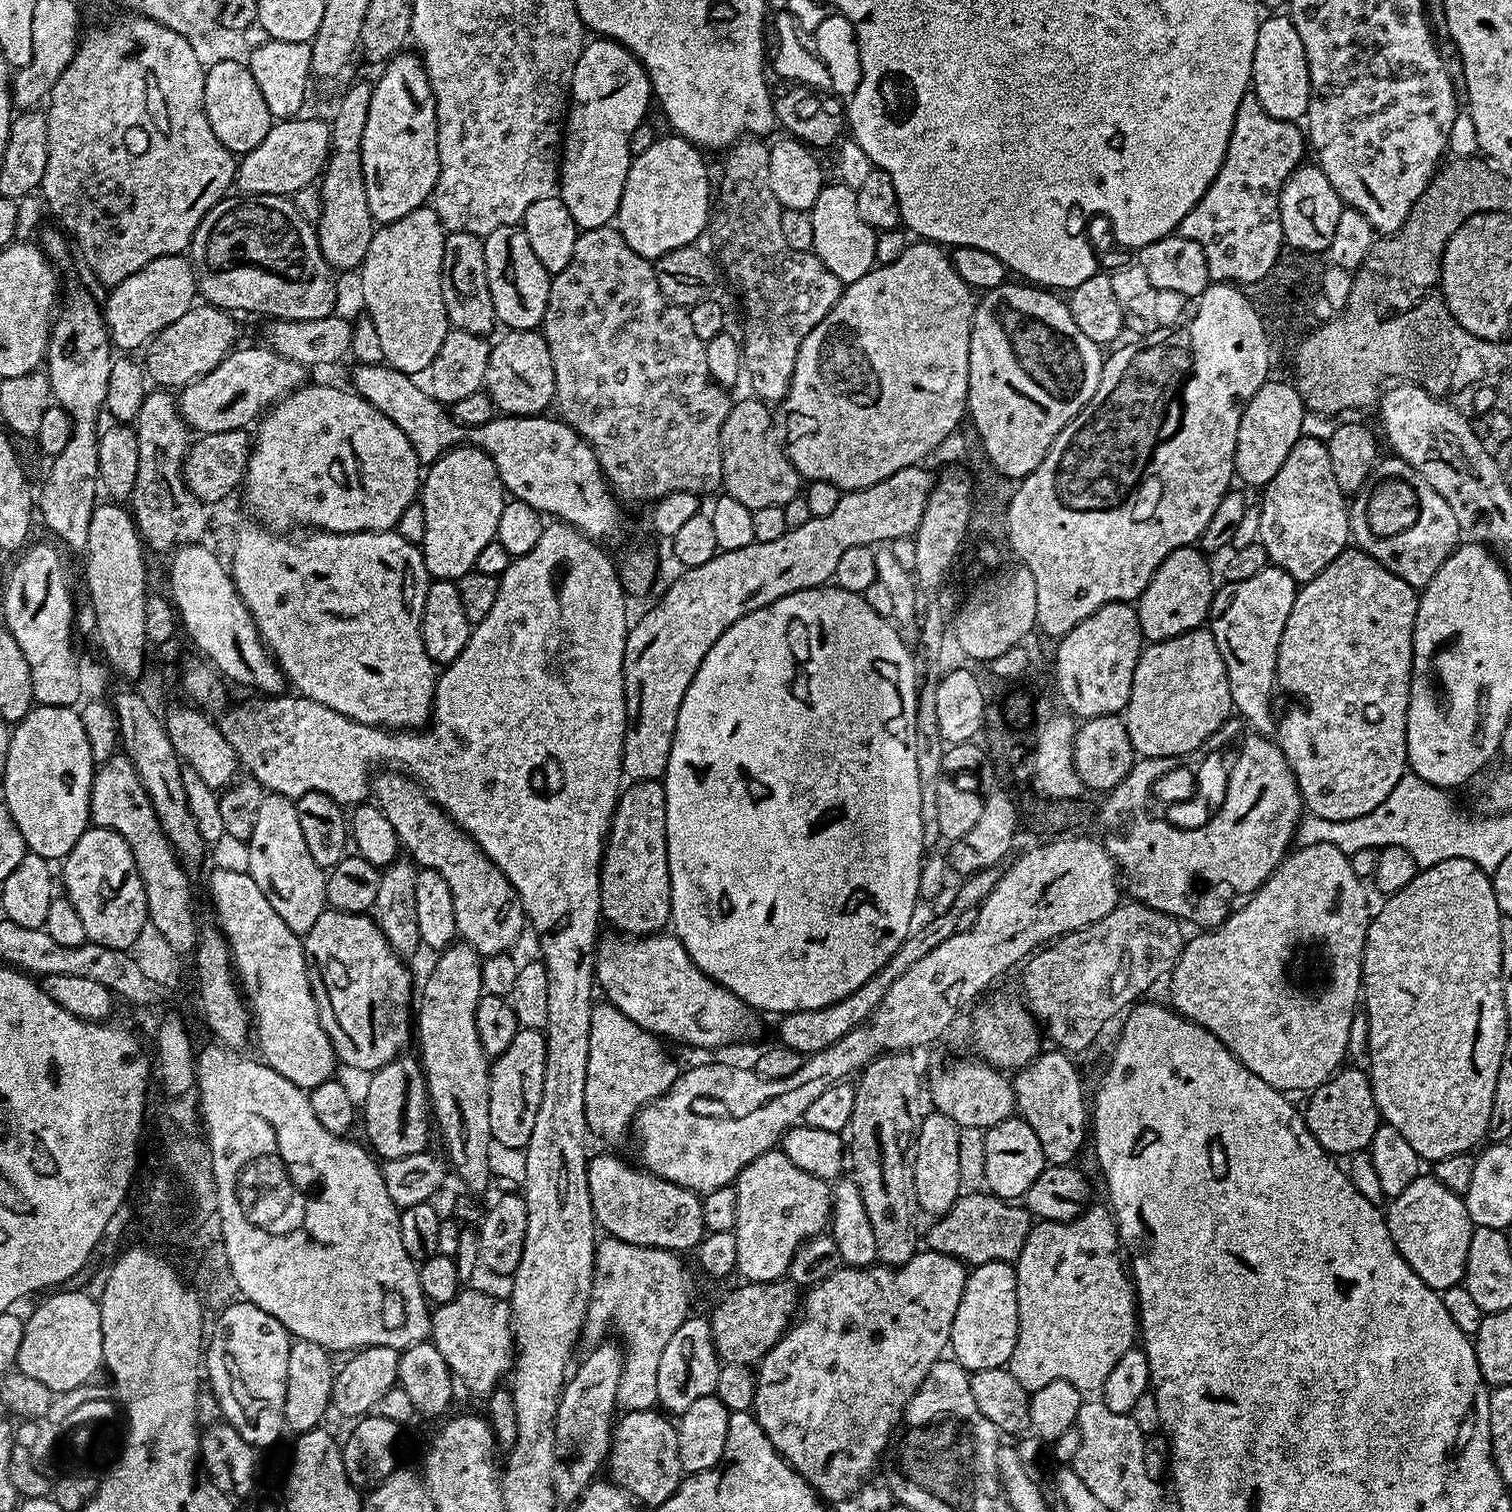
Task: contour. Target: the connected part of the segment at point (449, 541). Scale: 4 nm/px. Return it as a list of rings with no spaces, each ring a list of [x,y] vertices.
[[[457,446],[438,457],[422,480],[426,534],[422,551],[429,577],[453,582],[473,571],[478,553],[496,539],[506,489],[494,462],[481,448]]]

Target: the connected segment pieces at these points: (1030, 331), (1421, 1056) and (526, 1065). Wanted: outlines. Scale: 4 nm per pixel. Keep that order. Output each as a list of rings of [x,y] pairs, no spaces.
[[[1005,282],[1003,284],[999,284],[996,288],[987,289],[983,293],[984,297],[979,297],[977,306],[976,306],[976,313],[974,314],[974,318],[972,319],[972,333],[970,334],[970,374],[968,375],[968,407],[967,411],[970,413],[970,420],[972,416],[971,423],[976,428],[978,434],[981,435],[981,442],[984,444],[984,448],[986,450],[986,454],[989,455],[991,460],[991,464],[993,467],[997,469],[1001,473],[1002,476],[1008,477],[1013,482],[1019,482],[1024,479],[1025,476],[1029,476],[1031,472],[1035,470],[1038,465],[1042,462],[1042,458],[1045,454],[1050,450],[1050,446],[1054,442],[1054,438],[1062,429],[1065,428],[1066,425],[1069,424],[1073,418],[1084,409],[1087,404],[1092,401],[1094,398],[1094,390],[1098,390],[1098,382],[1100,381],[1100,375],[1102,374],[1102,366],[1104,365],[1105,357],[1102,355],[1102,348],[1101,345],[1095,344],[1094,342],[1090,342],[1090,338],[1086,338],[1086,334],[1082,334],[1082,330],[1078,330],[1077,324],[1074,323],[1074,318],[1070,318],[1070,310],[1068,309],[1067,303],[1063,299],[1060,300],[1055,291],[1052,290],[1045,290],[1043,287],[1040,286],[1029,286],[1027,283],[1024,282],[1016,282],[1020,284],[1011,284],[1011,282]]]
[[[1450,858],[1417,871],[1410,886],[1391,893],[1380,908],[1380,913],[1371,917],[1368,937],[1364,947],[1364,979],[1362,981],[1362,1008],[1368,1014],[1368,1055],[1366,1068],[1370,1073],[1372,1093],[1376,1108],[1383,1123],[1394,1126],[1411,1148],[1420,1156],[1421,1161],[1435,1162],[1450,1158],[1450,1154],[1472,1152],[1475,1144],[1485,1139],[1490,1122],[1490,1106],[1494,1102],[1494,1082],[1498,1082],[1498,1070],[1506,1050],[1506,1038],[1510,1034],[1510,1021],[1506,1018],[1504,1005],[1504,979],[1502,978],[1502,946],[1500,945],[1500,922],[1502,913],[1494,898],[1492,877],[1466,858]]]
[[[520,1028],[514,1042],[510,1042],[504,1053],[491,1061],[488,1069],[492,1139],[502,1142],[503,1146],[521,1149],[528,1147],[530,1133],[538,1118],[538,1106],[542,1102],[542,1082],[545,1078],[544,1033],[535,1028]]]

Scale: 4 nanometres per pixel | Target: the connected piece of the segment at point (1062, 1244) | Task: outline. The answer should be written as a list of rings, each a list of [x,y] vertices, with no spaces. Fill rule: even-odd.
[[[1088,1206],[1083,1209],[1080,1216],[1070,1221],[1048,1221],[1040,1220],[1033,1223],[1030,1234],[1026,1238],[1026,1246],[1022,1246],[1022,1254],[1014,1261],[1016,1270],[1016,1293],[1018,1294],[1018,1338],[1014,1346],[1012,1359],[1006,1367],[1008,1371],[1022,1382],[1022,1386],[1029,1394],[1042,1390],[1050,1382],[1070,1382],[1074,1387],[1080,1389],[1081,1393],[1088,1394],[1095,1390],[1103,1389],[1106,1378],[1118,1366],[1122,1354],[1126,1354],[1137,1343],[1138,1340],[1138,1297],[1134,1291],[1133,1281],[1126,1271],[1126,1264],[1120,1261],[1122,1245],[1120,1243],[1120,1229],[1117,1225],[1115,1215],[1107,1207],[1092,1208]]]

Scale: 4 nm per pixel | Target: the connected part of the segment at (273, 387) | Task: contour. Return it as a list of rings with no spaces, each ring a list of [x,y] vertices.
[[[267,346],[237,347],[205,376],[188,384],[178,396],[181,416],[193,433],[229,432],[247,429],[261,419],[262,413],[285,394],[305,383],[306,369],[290,358],[282,358]]]

